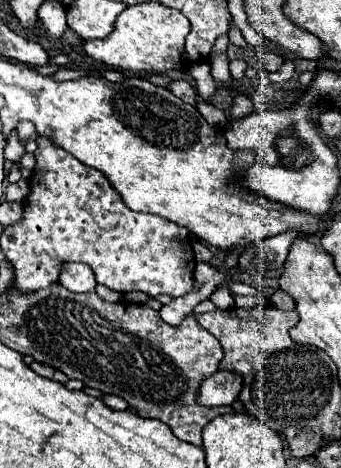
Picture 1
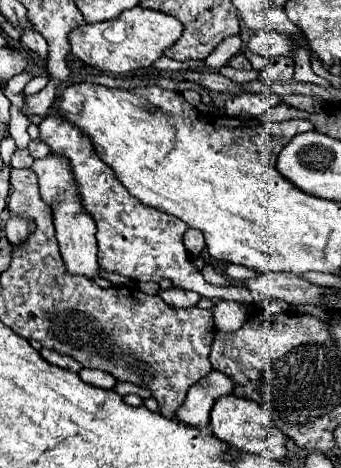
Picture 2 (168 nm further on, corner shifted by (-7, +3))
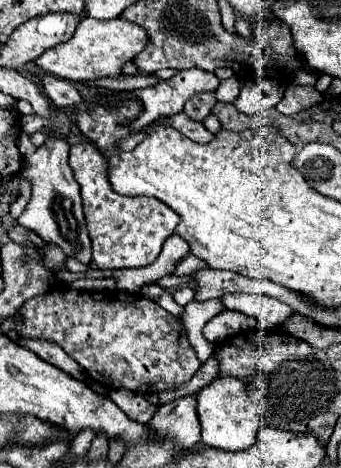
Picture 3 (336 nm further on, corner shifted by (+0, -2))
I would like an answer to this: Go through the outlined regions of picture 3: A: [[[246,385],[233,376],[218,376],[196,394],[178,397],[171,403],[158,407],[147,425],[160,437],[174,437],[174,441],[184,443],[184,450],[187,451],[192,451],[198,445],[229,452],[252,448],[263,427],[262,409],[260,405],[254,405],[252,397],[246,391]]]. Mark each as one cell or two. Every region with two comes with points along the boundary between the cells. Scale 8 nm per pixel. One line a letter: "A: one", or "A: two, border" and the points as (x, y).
A: two, border (196, 394), (196, 414), (200, 427), (201, 444)

